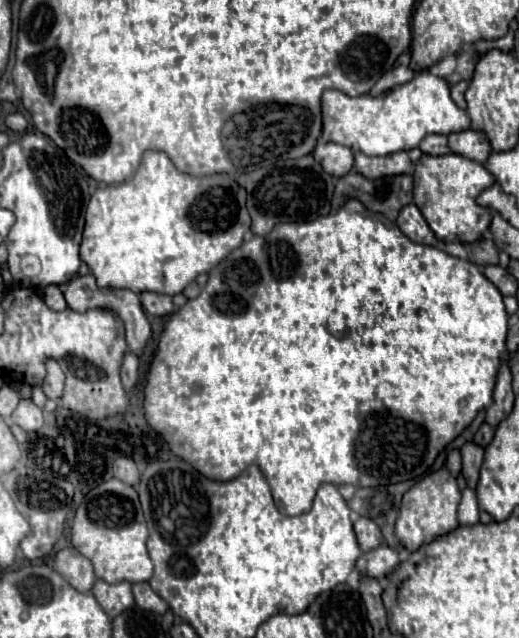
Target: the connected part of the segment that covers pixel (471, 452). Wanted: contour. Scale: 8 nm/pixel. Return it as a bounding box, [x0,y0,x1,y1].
[461,442,483,490]

